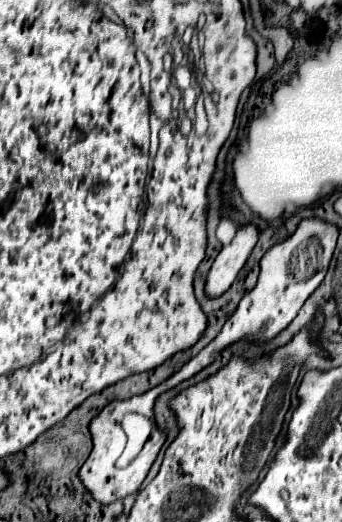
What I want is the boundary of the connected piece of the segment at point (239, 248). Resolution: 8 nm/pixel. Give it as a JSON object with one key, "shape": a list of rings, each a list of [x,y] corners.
{"shape":[[[247,224],[237,230],[235,238],[227,246],[221,248],[205,280],[205,294],[209,298],[219,298],[225,290],[229,290],[229,284],[233,284],[233,280],[237,278],[253,246],[257,244],[257,238],[257,228]]]}

